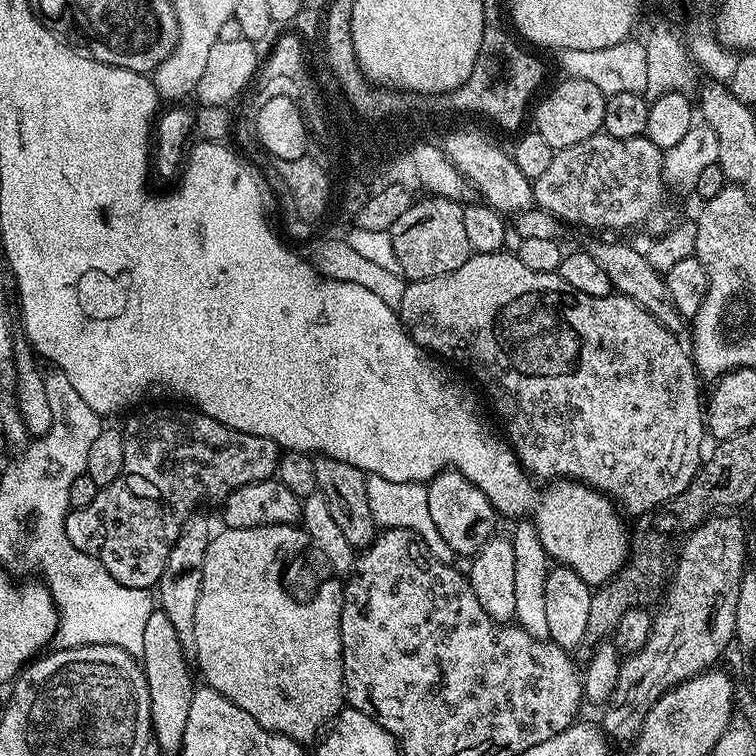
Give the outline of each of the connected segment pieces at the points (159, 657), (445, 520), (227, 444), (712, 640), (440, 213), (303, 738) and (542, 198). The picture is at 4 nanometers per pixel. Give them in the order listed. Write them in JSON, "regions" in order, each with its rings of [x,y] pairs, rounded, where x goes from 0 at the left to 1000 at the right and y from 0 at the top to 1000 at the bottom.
{"regions":[[[[202,807],[198,817],[193,817],[193,839],[188,843],[188,882],[190,896],[198,913],[198,955],[201,956],[200,978],[218,997],[237,996],[241,987],[241,971],[246,968],[246,948],[251,946],[251,923],[257,914],[254,894],[249,890],[249,878],[251,884],[250,869],[243,866],[238,858],[238,851],[233,843],[230,828],[225,828],[225,817],[210,807]]],[[[602,622],[581,624],[573,635],[565,636],[566,657],[569,659],[569,680],[574,696],[579,696],[579,706],[590,716],[590,722],[601,728],[604,737],[623,738],[628,735],[642,717],[657,702],[659,679],[651,665],[611,628]]],[[[249,537],[222,538],[228,540],[206,540],[202,545],[181,544],[179,548],[175,548],[181,548],[181,550],[171,549],[168,552],[171,556],[165,561],[161,561],[161,570],[164,573],[164,628],[156,631],[151,638],[146,638],[139,646],[131,647],[128,657],[124,659],[124,664],[119,668],[94,673],[87,685],[87,712],[93,712],[93,717],[98,717],[98,722],[103,728],[108,728],[114,733],[119,733],[130,743],[135,743],[135,749],[140,749],[140,754],[146,754],[146,759],[152,767],[161,770],[161,775],[167,775],[168,778],[205,779],[214,765],[214,754],[220,749],[220,738],[225,738],[225,728],[230,722],[235,706],[246,697],[257,681],[257,675],[259,673],[254,672],[262,671],[270,660],[294,664],[302,657],[302,652],[315,648],[320,643],[361,634],[373,602],[370,589],[357,579],[347,579],[341,574],[316,571]]],[[[943,680],[930,693],[917,698],[906,713],[911,714],[906,717],[905,726],[899,730],[899,742],[892,746],[886,757],[886,771],[882,774],[881,787],[877,790],[878,800],[876,800],[876,794],[872,803],[866,806],[860,844],[854,849],[854,854],[849,854],[849,860],[840,868],[824,869],[817,886],[817,902],[812,902],[810,921],[804,925],[804,930],[798,933],[796,964],[799,974],[806,980],[839,980],[847,971],[847,962],[851,960],[857,942],[868,935],[873,922],[885,910],[892,910],[914,894],[938,888],[943,881],[951,880],[963,852],[972,848],[972,812],[975,811],[978,770],[987,750],[984,734],[989,730],[989,720],[984,716],[984,693],[974,683],[978,681]]],[[[567,258],[565,263],[546,267],[542,278],[537,278],[537,283],[532,283],[532,288],[526,288],[516,303],[522,316],[524,340],[529,339],[532,356],[542,362],[545,372],[595,362],[626,337],[611,294],[614,270],[608,265],[591,265],[589,259]]],[[[348,693],[340,698],[325,701],[310,701],[296,698],[291,705],[282,708],[275,717],[275,726],[270,734],[267,749],[267,786],[262,786],[262,807],[257,811],[257,849],[259,851],[259,866],[257,878],[265,882],[270,893],[269,903],[280,910],[288,918],[304,923],[310,934],[320,934],[336,955],[341,955],[354,968],[366,968],[381,974],[386,979],[398,981],[417,980],[430,967],[431,960],[438,959],[456,935],[455,925],[455,877],[452,876],[452,844],[450,843],[450,795],[451,784],[447,782],[446,769],[422,767],[415,753],[407,747],[407,730],[410,731],[410,716],[407,705],[401,697],[390,693]]],[[[790,177],[775,183],[775,188],[742,196],[728,214],[728,221],[717,229],[717,235],[704,239],[708,274],[749,296],[769,296],[772,302],[836,302],[872,272],[878,254],[878,201],[853,179],[819,185]]]]}

